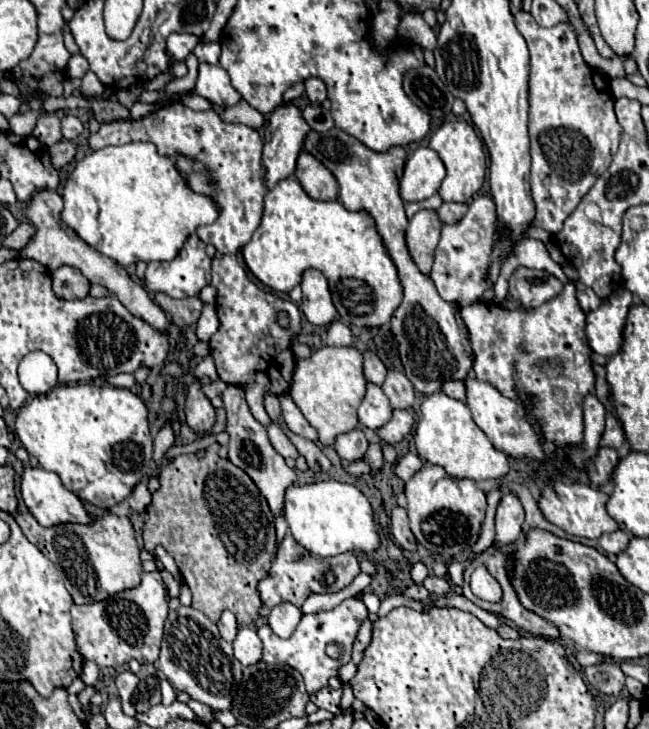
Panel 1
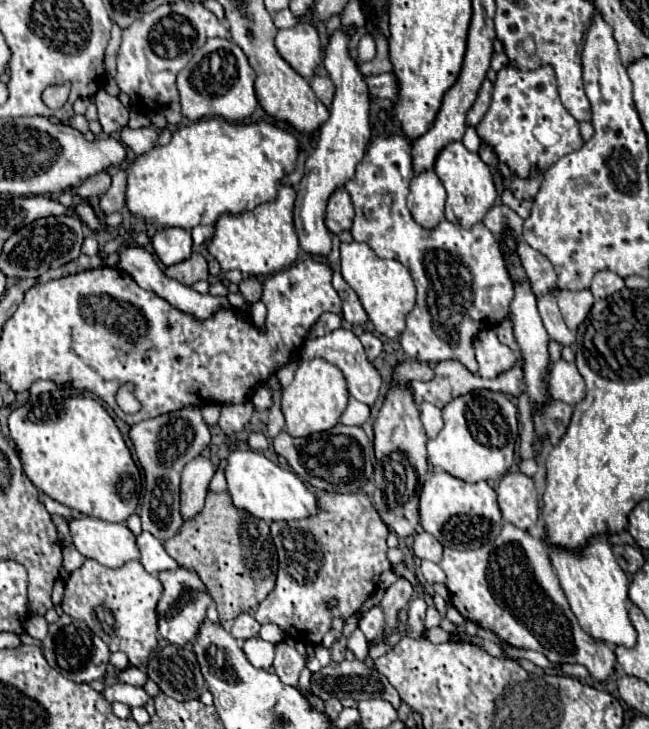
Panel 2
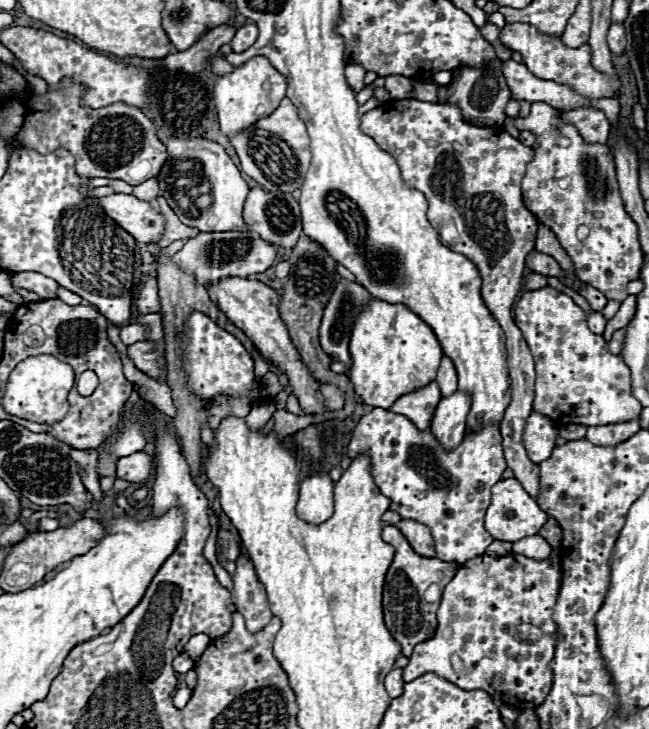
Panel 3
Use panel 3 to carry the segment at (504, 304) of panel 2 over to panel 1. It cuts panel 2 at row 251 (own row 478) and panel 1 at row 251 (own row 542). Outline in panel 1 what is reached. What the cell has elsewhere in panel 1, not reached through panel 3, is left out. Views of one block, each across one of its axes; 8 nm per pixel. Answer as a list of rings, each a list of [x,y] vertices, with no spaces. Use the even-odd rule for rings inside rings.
[[[478,196],[458,224],[446,224],[442,228],[442,236],[432,264],[432,280],[444,300],[468,306],[472,302],[478,302],[482,292],[488,288],[488,258],[494,242],[494,224],[494,200],[490,196]]]

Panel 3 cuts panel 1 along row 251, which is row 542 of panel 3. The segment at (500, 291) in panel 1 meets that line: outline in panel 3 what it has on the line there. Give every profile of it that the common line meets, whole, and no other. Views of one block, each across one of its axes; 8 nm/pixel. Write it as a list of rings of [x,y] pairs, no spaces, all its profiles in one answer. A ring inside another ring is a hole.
[[[528,536],[528,538],[522,538],[520,542],[514,544],[512,548],[516,554],[524,554],[532,560],[546,560],[550,556],[550,544],[542,538],[542,536]]]

